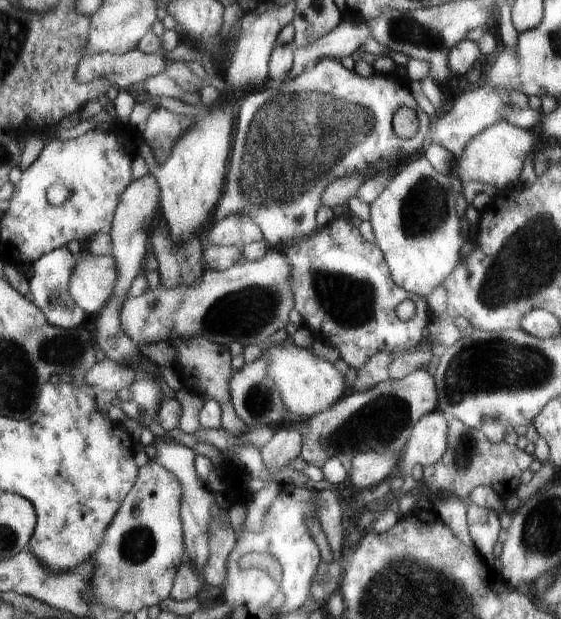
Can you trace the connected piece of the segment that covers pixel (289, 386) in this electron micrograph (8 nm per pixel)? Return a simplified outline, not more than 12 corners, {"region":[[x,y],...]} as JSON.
{"region":[[296,346],[263,347],[286,409],[310,418],[345,393],[343,373]]}

